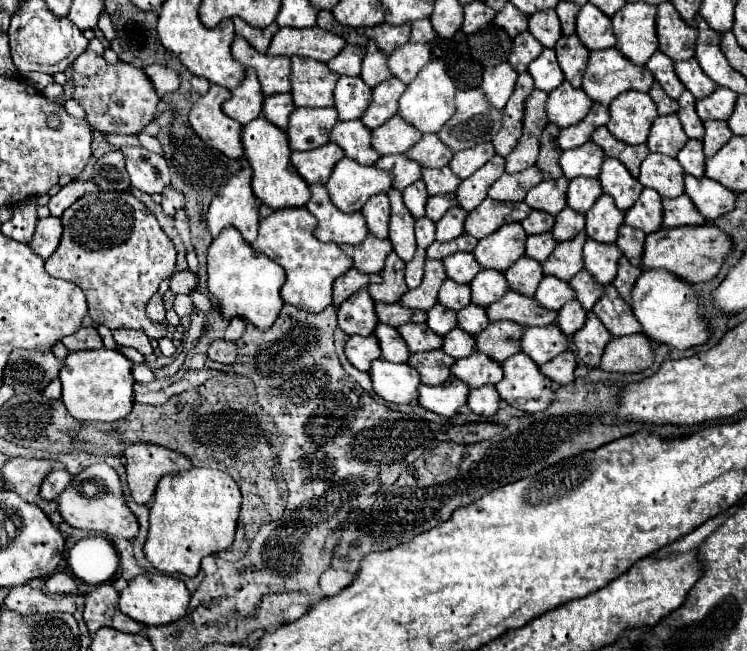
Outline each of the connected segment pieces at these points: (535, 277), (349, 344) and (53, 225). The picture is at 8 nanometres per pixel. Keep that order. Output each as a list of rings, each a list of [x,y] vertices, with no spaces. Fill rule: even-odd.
[[[522,256],[504,272],[504,278],[506,278],[510,290],[524,294],[524,296],[534,296],[544,274],[542,274],[540,262],[528,258],[528,256]]]
[[[350,336],[344,344],[344,354],[354,368],[368,372],[370,362],[380,358],[380,346],[374,336]]]
[[[48,216],[48,218],[38,220],[34,238],[28,242],[28,246],[32,252],[36,252],[40,258],[46,260],[50,254],[54,254],[58,242],[60,242],[60,236],[62,236],[60,218]]]

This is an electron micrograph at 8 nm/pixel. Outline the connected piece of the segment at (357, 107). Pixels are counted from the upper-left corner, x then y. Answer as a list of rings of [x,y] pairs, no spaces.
[[[340,76],[334,88],[334,108],[338,110],[338,120],[356,120],[362,116],[370,102],[370,88],[352,76]]]

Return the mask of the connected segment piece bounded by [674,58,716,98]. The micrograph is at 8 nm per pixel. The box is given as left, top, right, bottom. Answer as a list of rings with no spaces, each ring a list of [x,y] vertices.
[[[696,58],[676,62],[674,70],[680,76],[680,82],[686,86],[686,90],[690,90],[696,98],[704,98],[710,92],[714,92],[714,88],[716,88],[716,84],[702,72],[702,68],[696,62]]]

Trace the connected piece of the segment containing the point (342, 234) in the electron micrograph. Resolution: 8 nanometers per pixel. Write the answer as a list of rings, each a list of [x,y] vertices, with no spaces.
[[[322,184],[310,186],[312,198],[308,200],[308,212],[318,220],[314,228],[314,236],[322,242],[334,244],[360,244],[366,236],[366,220],[358,214],[344,214],[340,212],[328,198],[328,192]]]

